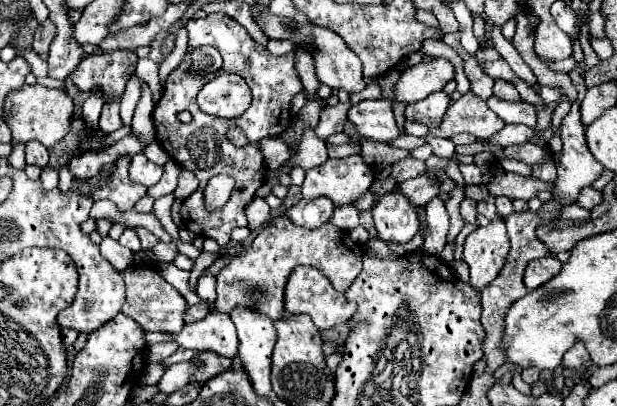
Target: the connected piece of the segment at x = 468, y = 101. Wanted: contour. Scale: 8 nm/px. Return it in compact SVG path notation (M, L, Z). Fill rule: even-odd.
M473 92L463 94L453 104L455 106L451 106L445 114L443 124L431 128L429 134L441 138L453 138L455 134L469 132L477 140L485 140L505 126L505 122L487 106L487 102L475 96Z

